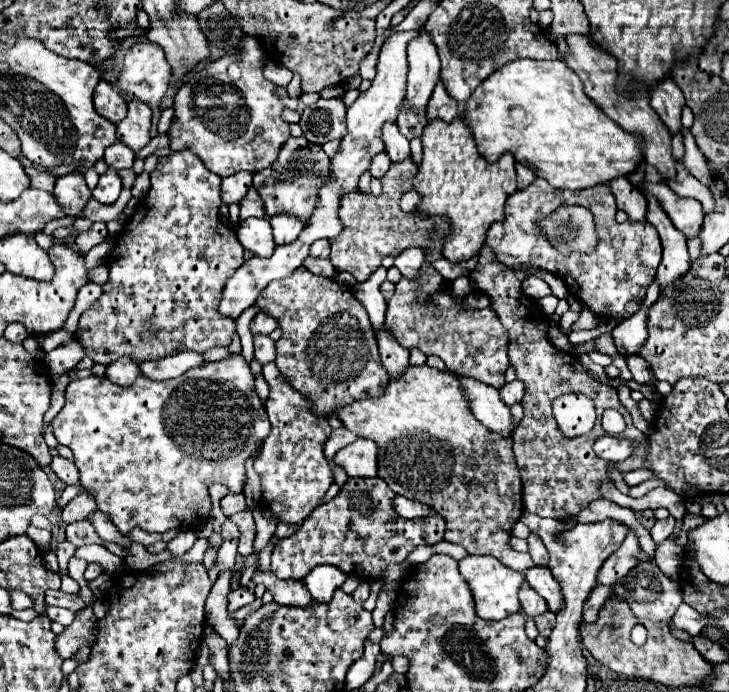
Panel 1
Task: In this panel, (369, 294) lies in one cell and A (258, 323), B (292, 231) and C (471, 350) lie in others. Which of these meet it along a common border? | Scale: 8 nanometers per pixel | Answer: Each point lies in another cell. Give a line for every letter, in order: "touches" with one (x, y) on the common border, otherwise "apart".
A: apart
B: apart
C: touches (385, 312)

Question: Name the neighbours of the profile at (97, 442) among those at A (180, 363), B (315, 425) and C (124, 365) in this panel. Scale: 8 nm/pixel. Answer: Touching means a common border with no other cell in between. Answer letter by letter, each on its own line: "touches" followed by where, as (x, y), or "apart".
A: touches (171, 378)
B: touches (269, 428)
C: touches (118, 383)

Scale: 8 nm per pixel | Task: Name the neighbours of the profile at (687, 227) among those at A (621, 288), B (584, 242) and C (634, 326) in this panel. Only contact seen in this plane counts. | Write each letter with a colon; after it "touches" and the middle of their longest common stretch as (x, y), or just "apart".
A: apart
B: apart
C: apart

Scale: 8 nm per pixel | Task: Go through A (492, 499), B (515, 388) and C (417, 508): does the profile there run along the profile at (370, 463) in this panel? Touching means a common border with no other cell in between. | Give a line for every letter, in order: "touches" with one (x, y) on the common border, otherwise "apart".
A: touches (378, 450)
B: apart
C: apart

